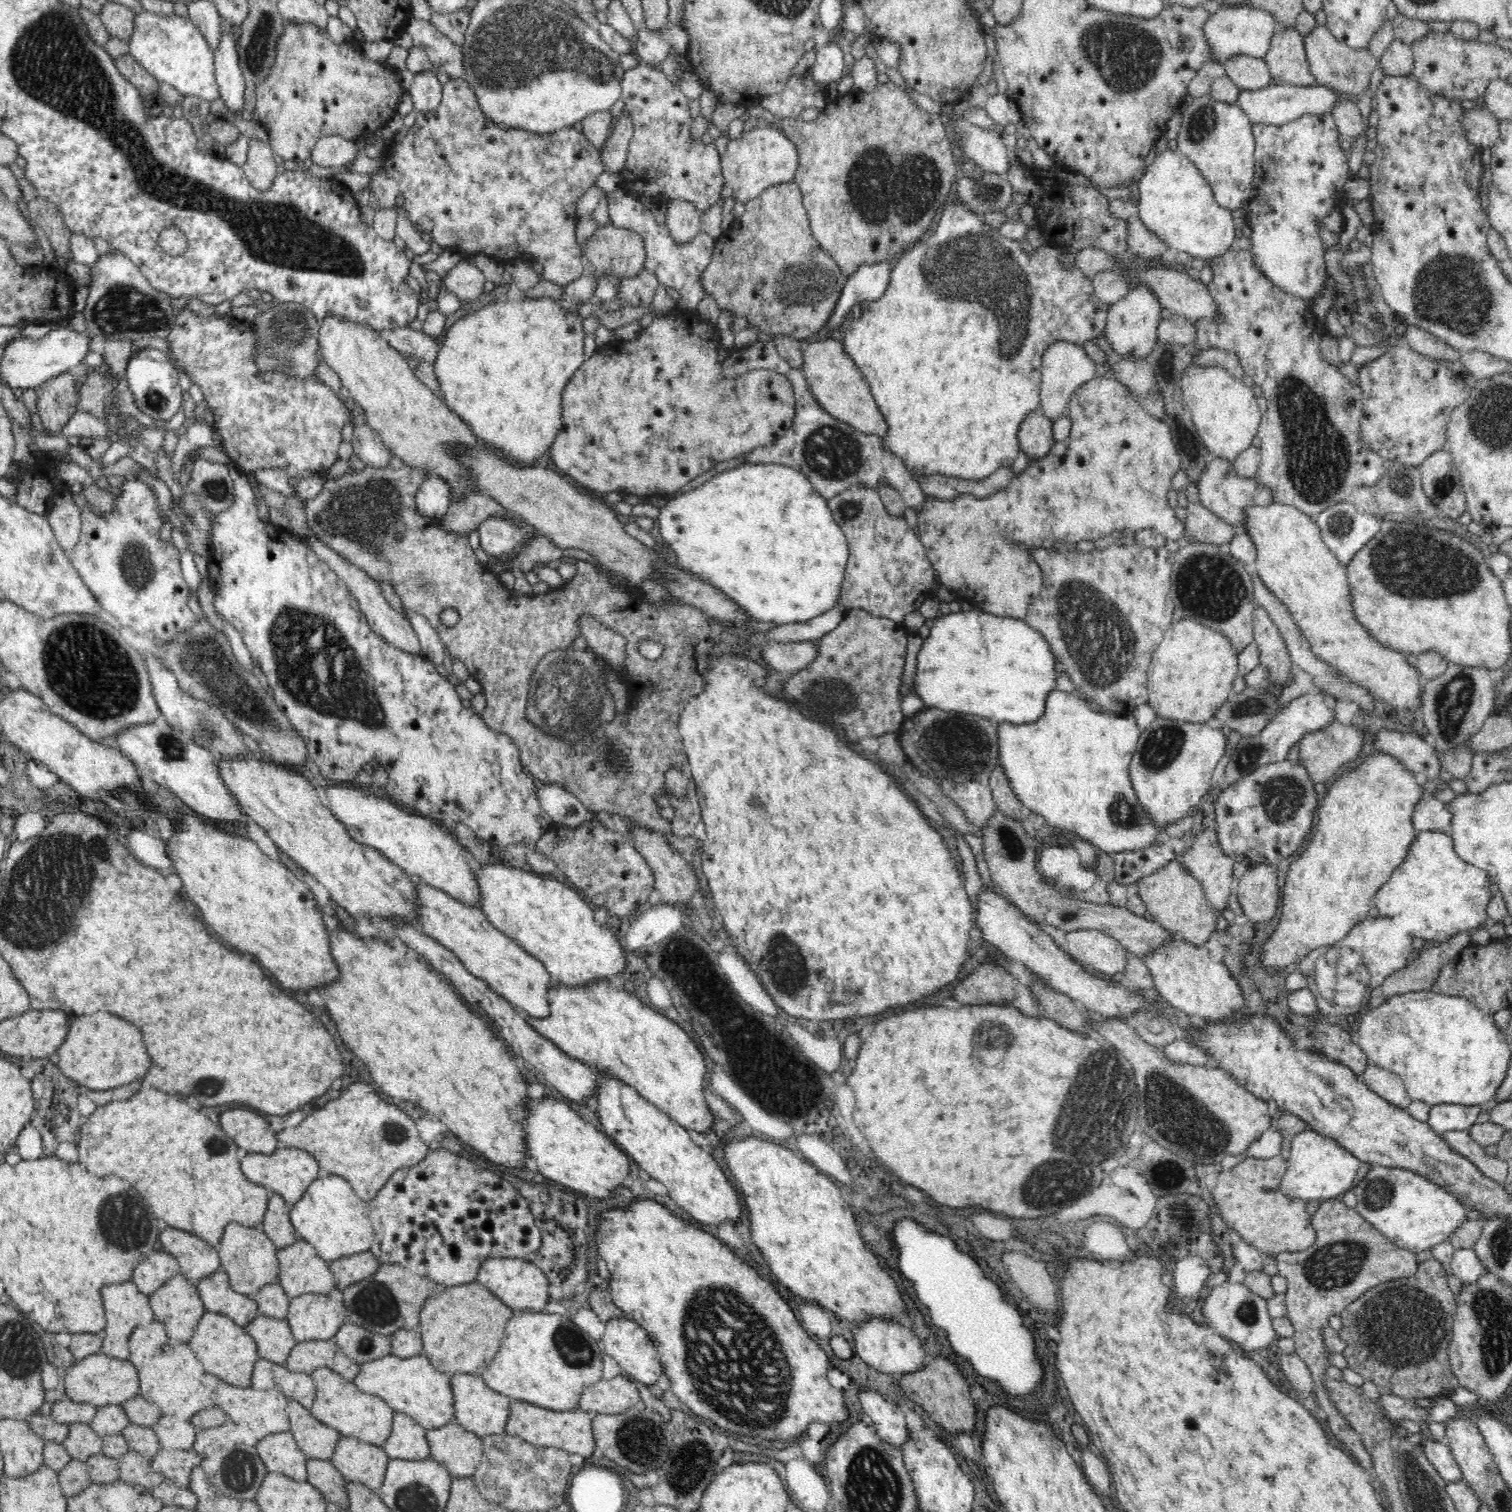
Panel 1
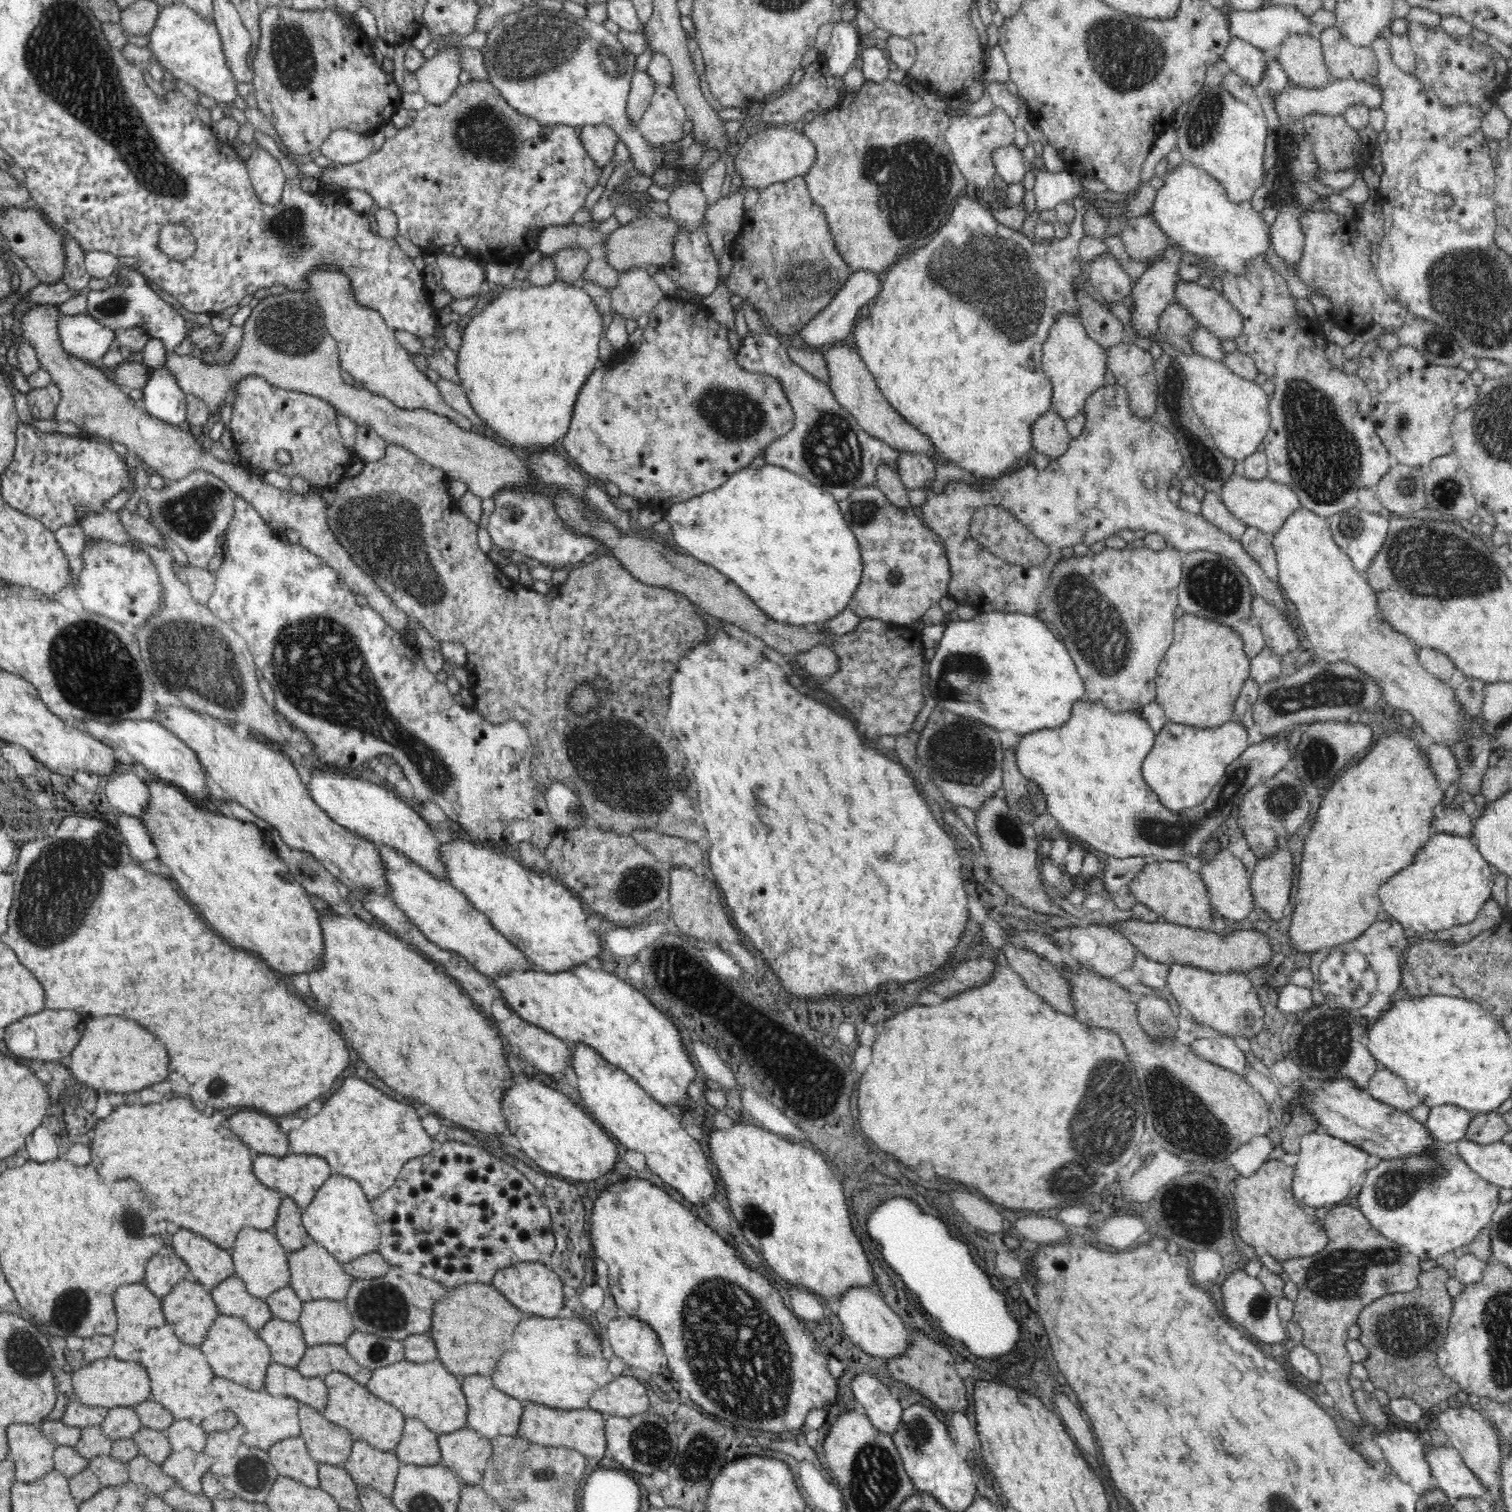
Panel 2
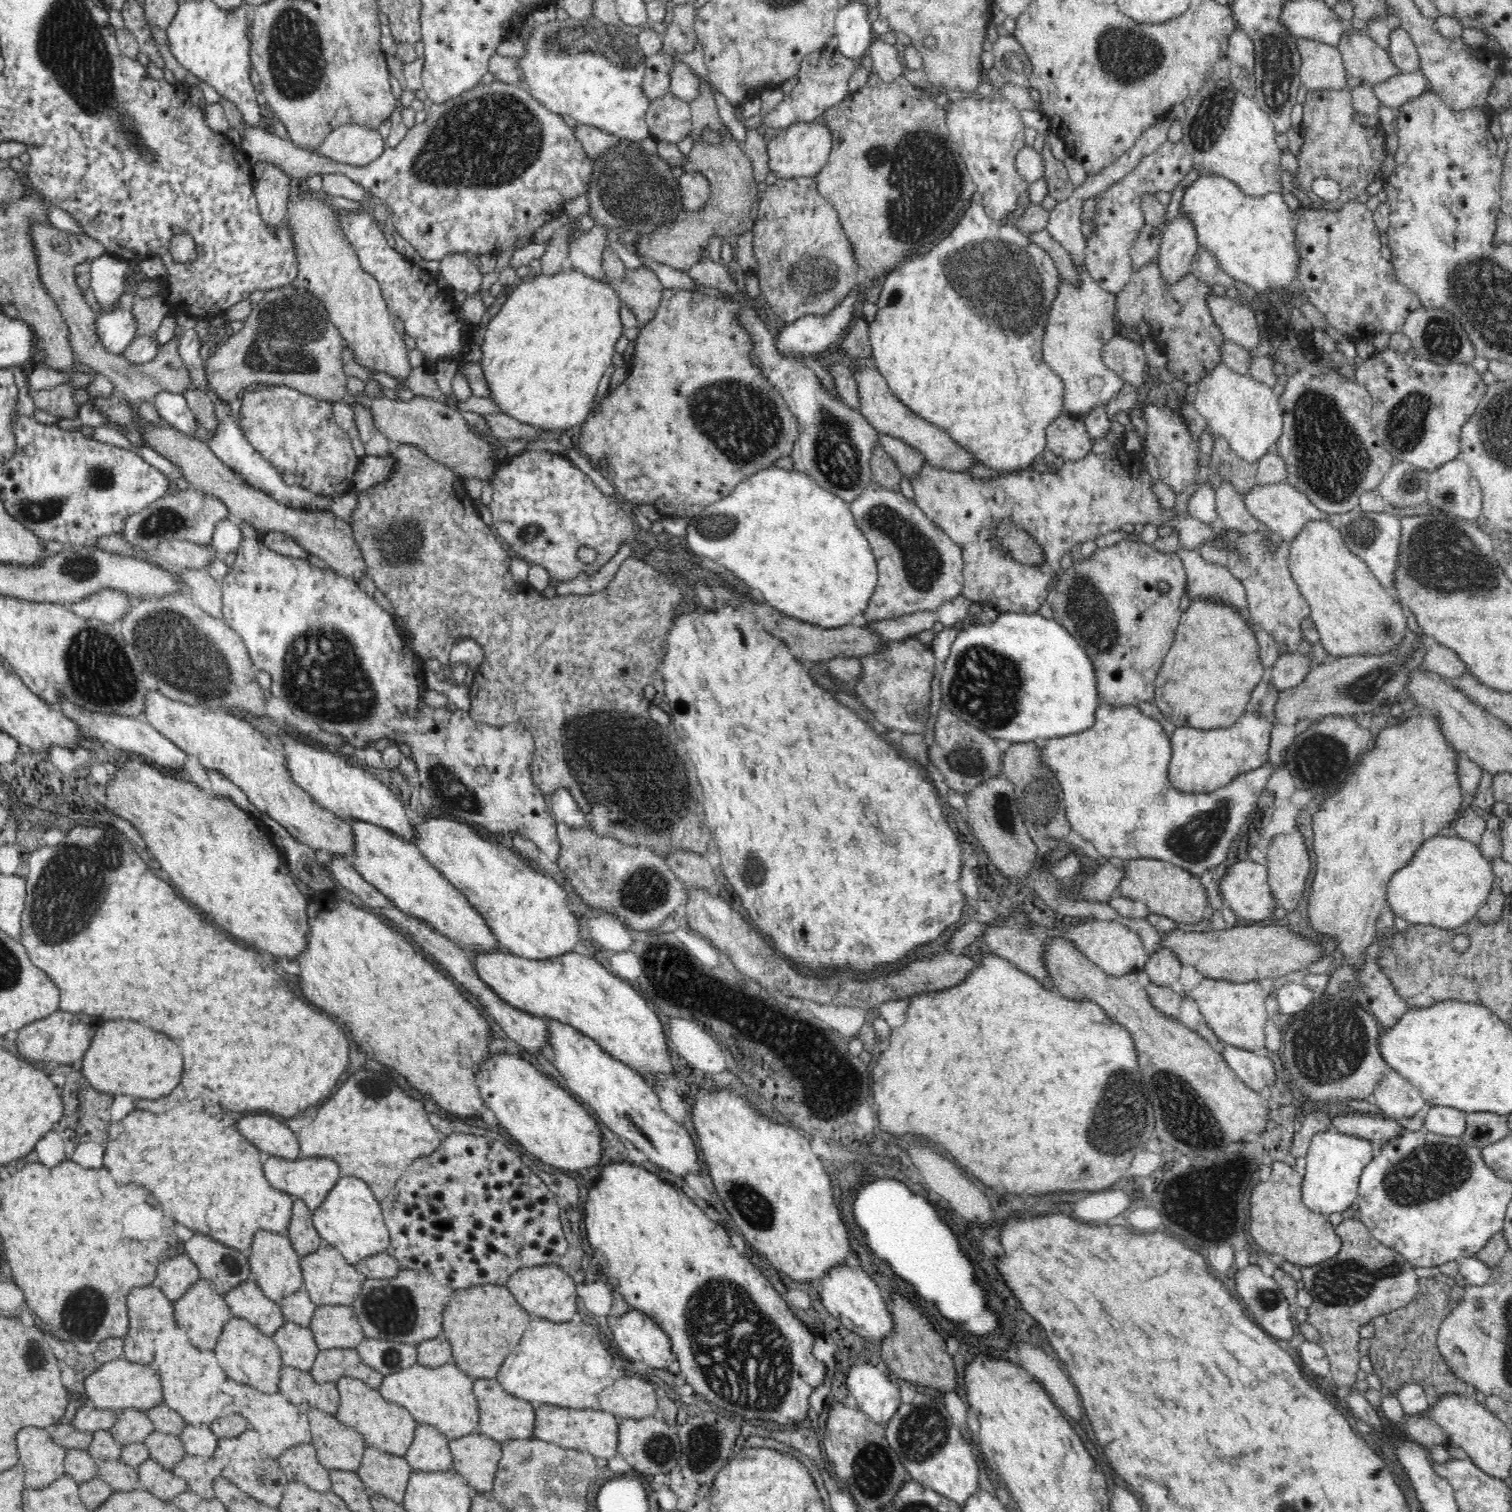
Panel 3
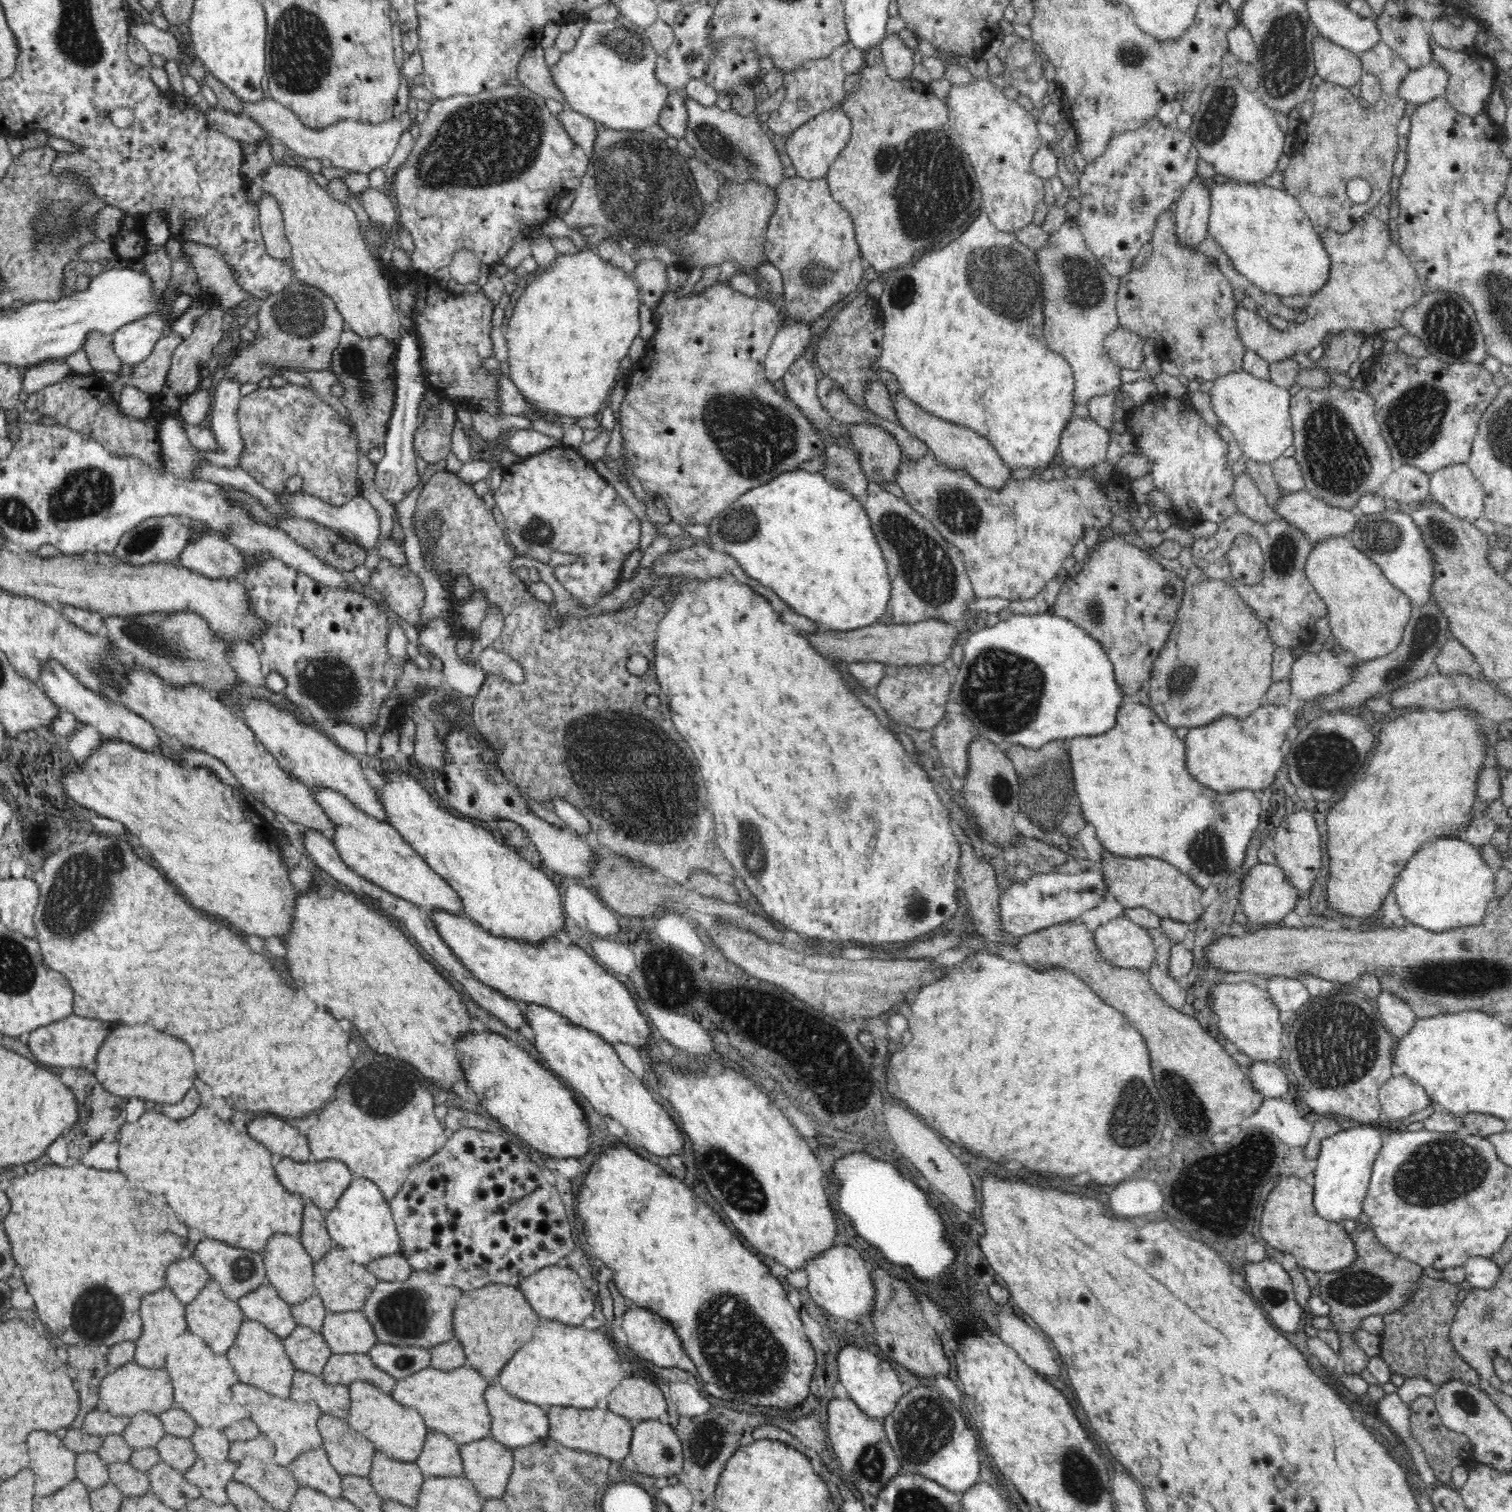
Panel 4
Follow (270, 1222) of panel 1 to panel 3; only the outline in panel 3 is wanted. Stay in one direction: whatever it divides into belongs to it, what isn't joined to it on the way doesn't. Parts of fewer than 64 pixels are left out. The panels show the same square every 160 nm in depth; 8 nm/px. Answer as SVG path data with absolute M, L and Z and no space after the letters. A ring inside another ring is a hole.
M301 1198L292 1200L292 1219L286 1234L300 1257L312 1254L324 1244L314 1227L312 1211Z

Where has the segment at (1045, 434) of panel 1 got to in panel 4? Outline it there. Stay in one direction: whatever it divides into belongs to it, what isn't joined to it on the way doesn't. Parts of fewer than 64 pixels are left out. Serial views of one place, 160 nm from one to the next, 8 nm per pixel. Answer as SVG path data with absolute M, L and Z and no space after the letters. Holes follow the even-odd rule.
M1070 418L1068 426L1060 432L1059 452L1066 464L1079 470L1092 469L1106 461L1110 431L1090 418Z

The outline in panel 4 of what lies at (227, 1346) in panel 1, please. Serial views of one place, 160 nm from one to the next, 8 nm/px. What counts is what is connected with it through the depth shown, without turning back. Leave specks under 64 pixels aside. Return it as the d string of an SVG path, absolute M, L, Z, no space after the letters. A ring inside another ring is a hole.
M248 1319L242 1322L237 1339L226 1358L244 1385L262 1389L263 1392L274 1394L275 1397L290 1398L290 1386L296 1368L285 1351L282 1339L260 1322Z

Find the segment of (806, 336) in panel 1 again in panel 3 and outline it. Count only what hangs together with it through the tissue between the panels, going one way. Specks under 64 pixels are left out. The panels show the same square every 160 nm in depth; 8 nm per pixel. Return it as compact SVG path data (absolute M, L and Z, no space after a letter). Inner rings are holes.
M796 177L791 179L778 179L775 184L768 186L762 194L762 199L757 204L757 210L755 214L755 222L753 226L753 251L756 259L758 260L758 272L756 277L759 280L759 288L761 291L761 302L766 305L768 311L772 312L772 315L780 321L784 321L786 324L793 323L800 317L806 315L821 316L828 314L836 305L840 303L840 300L846 298L858 284L858 269L857 259L854 257L854 249L852 249L852 243L848 241L844 229L838 220L838 211L834 209L834 206L826 201L817 190L817 183L814 177Z

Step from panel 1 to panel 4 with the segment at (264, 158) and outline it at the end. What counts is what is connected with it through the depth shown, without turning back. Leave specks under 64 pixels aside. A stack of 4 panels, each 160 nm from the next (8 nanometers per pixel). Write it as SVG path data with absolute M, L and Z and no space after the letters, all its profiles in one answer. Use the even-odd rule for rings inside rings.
M261 192L261 201L256 207L259 210L259 223L268 255L278 261L292 262L291 244L286 238L283 216L276 199Z

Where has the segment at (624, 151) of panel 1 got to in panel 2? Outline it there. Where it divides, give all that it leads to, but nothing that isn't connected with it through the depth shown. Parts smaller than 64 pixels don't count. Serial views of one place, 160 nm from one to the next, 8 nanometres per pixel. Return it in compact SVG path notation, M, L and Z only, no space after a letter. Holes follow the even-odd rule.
M635 71L631 80L631 89L626 104L626 113L633 126L638 126L642 115L650 106L650 100L656 92L655 80L647 71Z

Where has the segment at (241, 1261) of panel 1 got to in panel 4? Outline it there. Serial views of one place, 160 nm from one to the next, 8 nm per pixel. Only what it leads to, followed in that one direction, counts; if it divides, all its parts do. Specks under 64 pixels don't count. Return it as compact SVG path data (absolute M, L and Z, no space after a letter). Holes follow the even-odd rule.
M274 1234L268 1240L262 1255L264 1267L266 1267L266 1282L278 1291L283 1301L289 1305L300 1304L302 1300L316 1294L314 1267L312 1267L315 1260L310 1257L300 1238L286 1234Z

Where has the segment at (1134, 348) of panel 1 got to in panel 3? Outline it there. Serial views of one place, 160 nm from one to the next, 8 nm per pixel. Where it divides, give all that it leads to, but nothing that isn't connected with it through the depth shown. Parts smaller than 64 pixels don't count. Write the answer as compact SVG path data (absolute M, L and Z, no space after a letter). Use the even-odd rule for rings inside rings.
M1179 214L1163 229L1163 237L1158 254L1158 265L1162 279L1175 283L1186 278L1196 255L1198 239L1196 227L1190 217Z

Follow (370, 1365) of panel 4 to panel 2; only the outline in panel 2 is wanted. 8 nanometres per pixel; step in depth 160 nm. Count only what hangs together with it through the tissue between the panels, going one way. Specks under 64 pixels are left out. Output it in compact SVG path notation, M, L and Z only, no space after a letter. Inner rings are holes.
M320 1344L308 1347L296 1369L310 1378L324 1379L330 1372L344 1373L363 1386L372 1378L372 1370L359 1366L344 1345Z

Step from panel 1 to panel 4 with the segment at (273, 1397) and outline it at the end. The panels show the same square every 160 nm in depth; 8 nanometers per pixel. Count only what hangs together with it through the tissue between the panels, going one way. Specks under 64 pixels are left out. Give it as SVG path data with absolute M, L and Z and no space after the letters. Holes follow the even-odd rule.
M250 1394L248 1411L252 1414L251 1419L260 1426L260 1430L274 1442L276 1462L282 1466L292 1462L296 1456L308 1450L320 1449L322 1446L322 1435L316 1430L316 1420L320 1418L321 1412L314 1402L302 1406L294 1404L292 1400L280 1400L280 1397L276 1397L276 1402L272 1398L254 1400L253 1394Z

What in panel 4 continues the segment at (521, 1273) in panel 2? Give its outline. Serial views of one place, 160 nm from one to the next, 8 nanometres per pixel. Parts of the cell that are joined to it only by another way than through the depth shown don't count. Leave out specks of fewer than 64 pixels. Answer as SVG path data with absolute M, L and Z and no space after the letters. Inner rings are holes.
M564 1263L533 1272L522 1281L518 1288L539 1317L560 1321L565 1325L582 1325L588 1316L592 1316L592 1312L596 1308L594 1295L590 1293L591 1289L585 1288L584 1281L578 1273Z

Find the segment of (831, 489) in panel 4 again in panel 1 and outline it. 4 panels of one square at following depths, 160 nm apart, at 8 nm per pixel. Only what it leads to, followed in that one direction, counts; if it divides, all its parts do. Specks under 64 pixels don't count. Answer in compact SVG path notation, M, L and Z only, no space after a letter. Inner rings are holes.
M746 462L739 467L723 471L714 475L699 487L694 488L694 490L668 500L664 506L659 508L657 520L662 538L677 555L676 563L682 569L686 569L686 571L694 573L696 577L702 577L704 581L718 587L742 607L752 620L760 622L762 626L810 621L812 618L825 614L839 603L848 560L846 535L832 516L832 511L828 507L828 500L812 487L806 475L792 467L772 463L754 464Z

